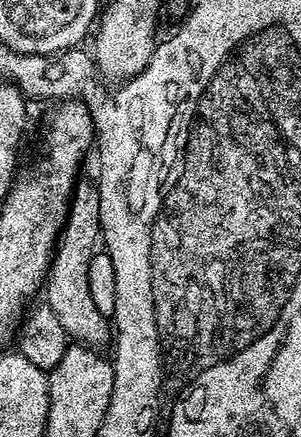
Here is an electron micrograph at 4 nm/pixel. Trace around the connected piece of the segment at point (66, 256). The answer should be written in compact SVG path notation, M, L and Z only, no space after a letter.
M77 183L74 197L68 211L68 222L60 238L52 258L52 269L46 281L46 303L54 314L58 314L58 322L68 332L73 341L81 345L103 349L103 344L113 339L114 328L109 317L94 306L94 297L90 294L90 260L98 250L102 240L100 227L100 190L95 183Z

